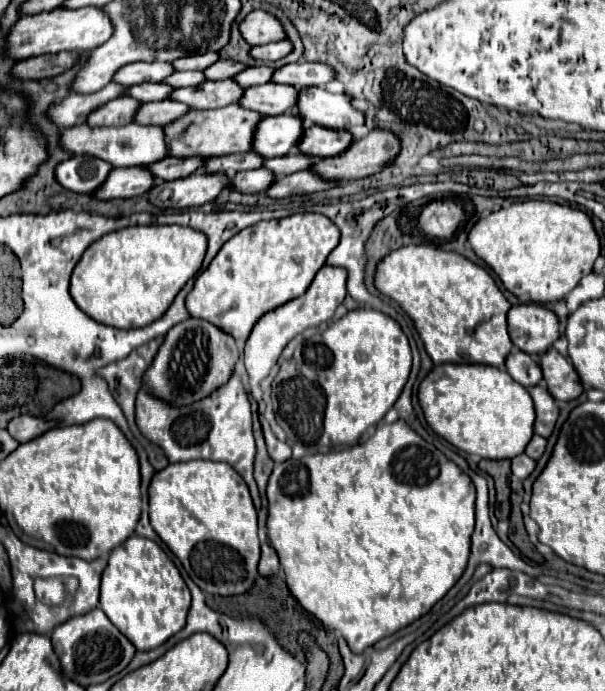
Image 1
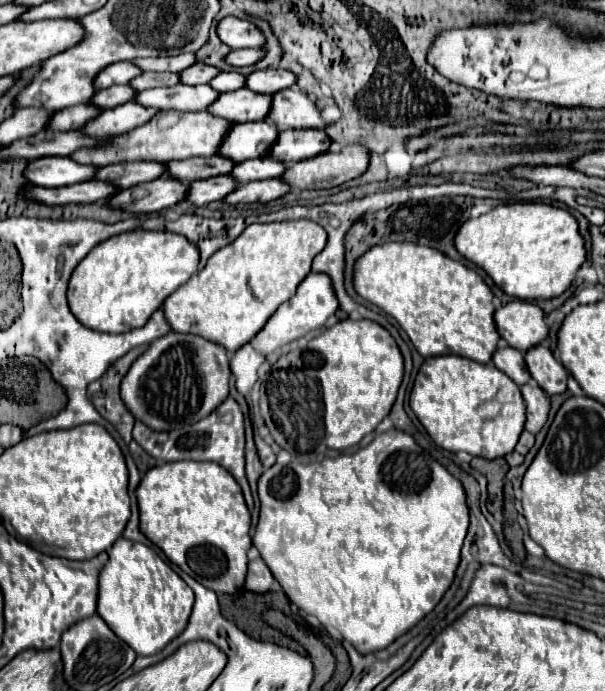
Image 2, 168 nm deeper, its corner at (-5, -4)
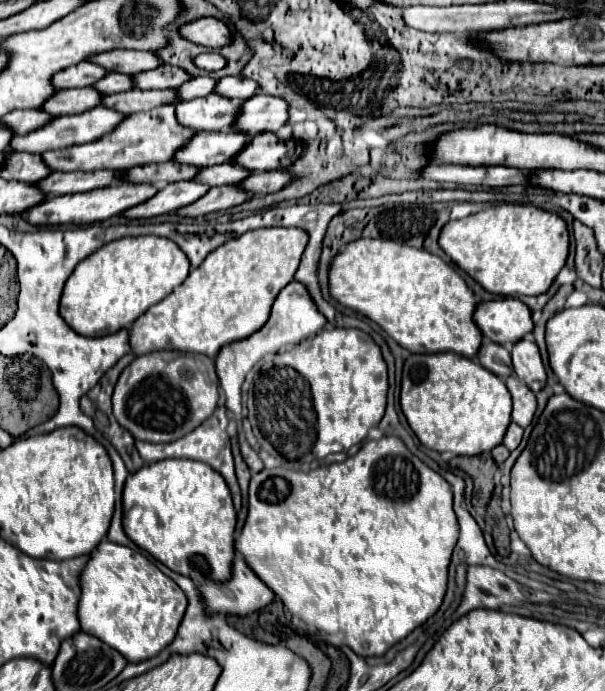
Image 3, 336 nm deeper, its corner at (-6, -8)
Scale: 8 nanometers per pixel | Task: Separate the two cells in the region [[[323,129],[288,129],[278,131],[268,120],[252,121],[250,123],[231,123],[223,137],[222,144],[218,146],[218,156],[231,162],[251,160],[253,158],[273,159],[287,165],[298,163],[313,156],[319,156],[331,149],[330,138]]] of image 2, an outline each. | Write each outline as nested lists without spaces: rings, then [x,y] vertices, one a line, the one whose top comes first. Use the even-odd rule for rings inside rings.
[[[268,120],[250,123],[231,123],[218,146],[218,156],[231,162],[267,157],[267,149],[274,144],[279,131]]]
[[[288,129],[279,131],[279,134],[275,137],[274,144],[267,149],[267,159],[273,159],[287,165],[287,163],[298,163],[301,160],[319,156],[333,147],[330,138],[326,135],[323,129]]]

